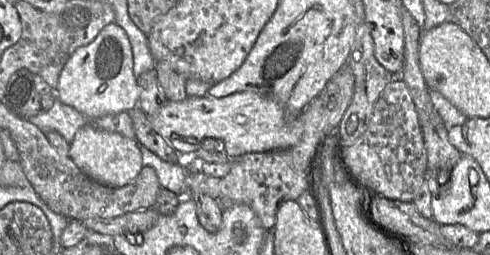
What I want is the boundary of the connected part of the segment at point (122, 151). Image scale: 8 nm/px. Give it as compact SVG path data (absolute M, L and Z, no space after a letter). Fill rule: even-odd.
M91 123L76 132L70 143L69 157L89 178L109 187L125 186L137 177L143 167L140 145L136 139L100 130Z

